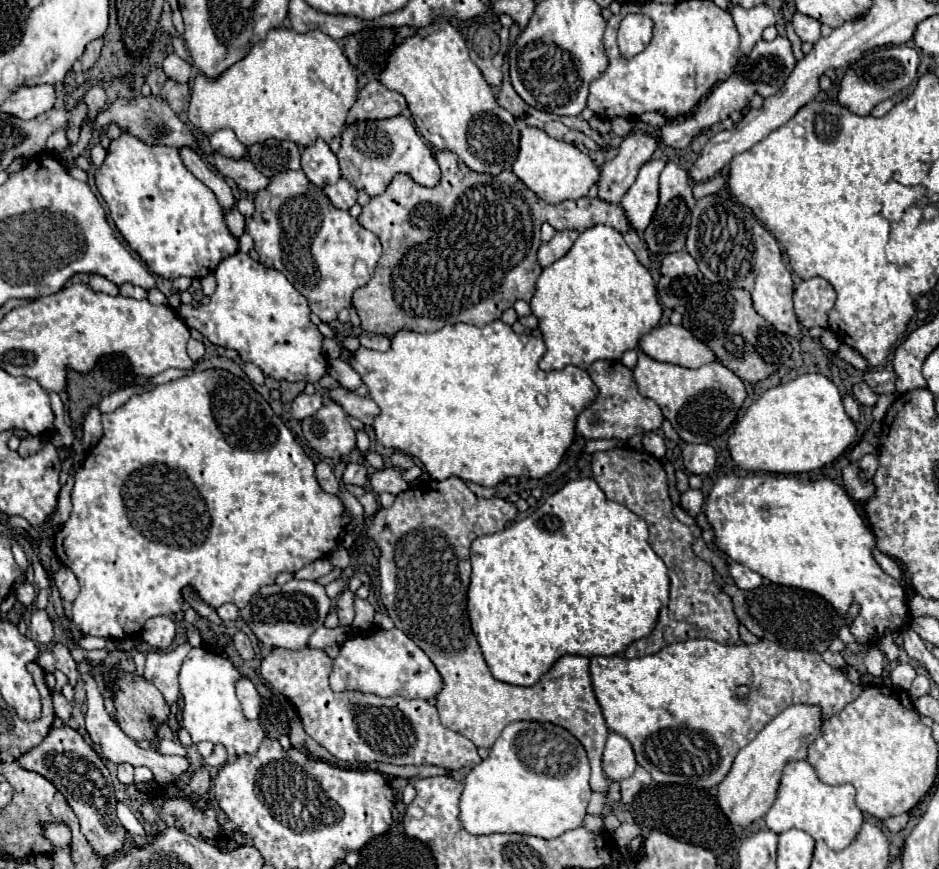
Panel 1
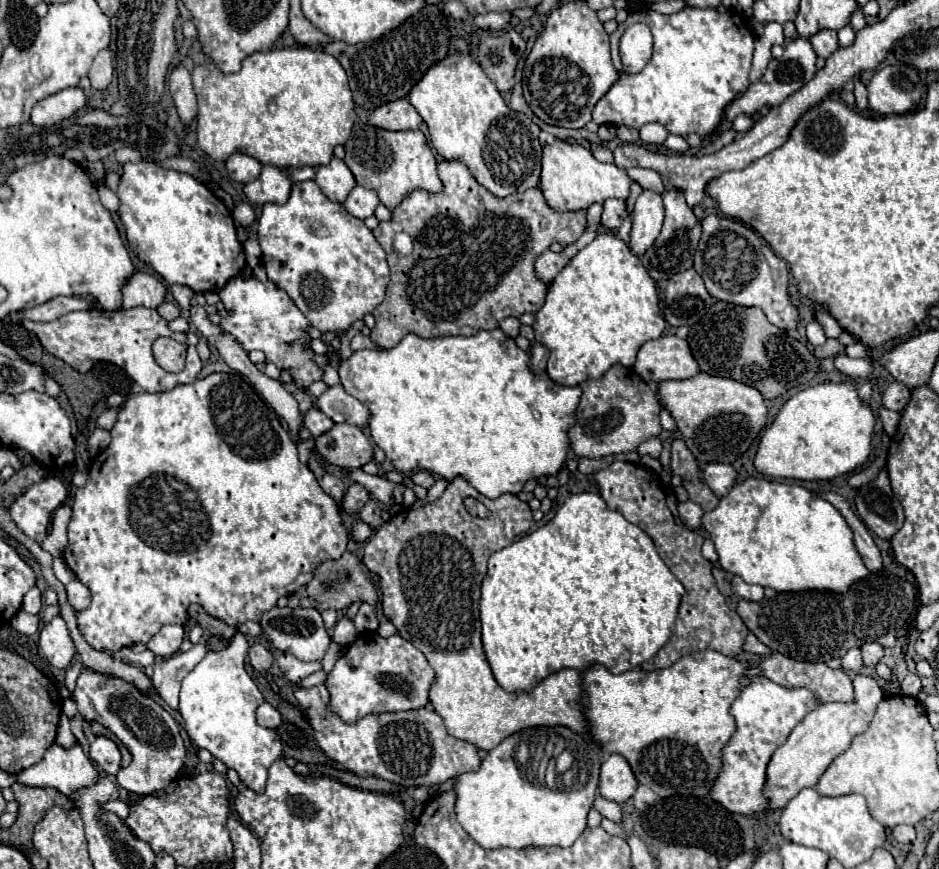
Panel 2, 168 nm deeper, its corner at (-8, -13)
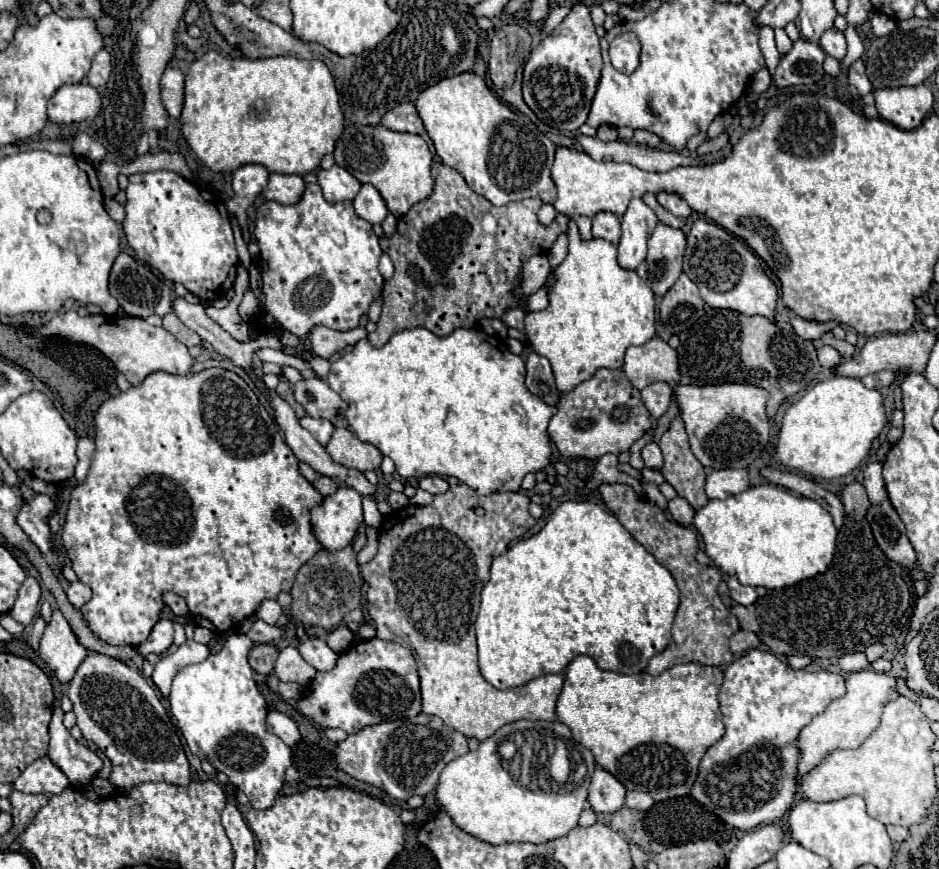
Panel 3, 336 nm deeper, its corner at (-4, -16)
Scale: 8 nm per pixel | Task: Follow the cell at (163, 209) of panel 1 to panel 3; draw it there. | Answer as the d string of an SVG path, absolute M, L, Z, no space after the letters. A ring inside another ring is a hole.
M142 172L128 176L124 234L136 256L160 270L170 282L184 284L200 300L226 296L234 286L238 254L224 202L176 172Z

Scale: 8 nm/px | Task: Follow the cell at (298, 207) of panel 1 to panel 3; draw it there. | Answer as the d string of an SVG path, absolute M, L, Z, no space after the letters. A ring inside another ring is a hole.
M306 184L306 190L300 198L300 202L292 204L292 206L282 206L278 202L264 202L258 212L256 212L256 226L254 226L254 236L256 236L256 242L258 242L258 248L260 248L260 268L262 268L262 290L264 290L264 308L266 312L272 312L272 316L276 316L278 324L300 336L300 338L306 338L306 334L316 328L316 326L326 326L326 328L332 328L332 330L352 330L358 326L360 322L360 316L364 316L370 308L370 304L380 296L382 292L382 284L384 284L384 278L382 274L378 272L378 260L382 256L382 250L380 250L380 244L378 244L378 238L372 230L372 224L368 224L366 220L362 220L350 202L336 202L336 204L330 204L324 200L322 196L322 190L318 184Z

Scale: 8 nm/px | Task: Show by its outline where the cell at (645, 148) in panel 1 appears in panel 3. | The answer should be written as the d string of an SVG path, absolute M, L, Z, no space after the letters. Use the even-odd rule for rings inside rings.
M598 212L592 218L592 234L594 238L604 238L612 244L620 240L620 218L614 212Z

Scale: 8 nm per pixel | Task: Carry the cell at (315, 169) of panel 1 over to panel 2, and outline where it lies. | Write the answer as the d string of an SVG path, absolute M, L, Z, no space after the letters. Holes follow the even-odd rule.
M332 157L332 161L328 165L318 167L316 183L330 201L342 203L348 197L348 193L352 191L352 187L356 185L356 179L342 159Z

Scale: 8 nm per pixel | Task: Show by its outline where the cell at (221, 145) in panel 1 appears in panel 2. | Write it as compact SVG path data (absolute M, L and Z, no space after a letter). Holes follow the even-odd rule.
M234 153L228 161L226 161L226 169L230 173L230 177L236 181L236 183L248 183L248 181L254 181L260 171L262 171L262 163L250 155L244 155L244 153Z

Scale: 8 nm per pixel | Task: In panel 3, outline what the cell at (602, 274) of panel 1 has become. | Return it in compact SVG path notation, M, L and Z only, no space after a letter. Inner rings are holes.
M570 220L568 240L570 240L570 252L566 260L554 270L556 282L548 294L550 296L548 308L540 312L530 312L524 318L524 332L528 336L528 342L536 354L546 356L550 360L556 378L556 388L562 394L570 392L580 382L590 380L600 368L622 368L624 352L628 346L642 346L656 336L654 292L652 288L648 288L648 284L644 284L644 280L640 280L640 276L634 270L626 270L618 264L616 246L602 238L600 240L592 238L590 242L582 242L574 220Z

